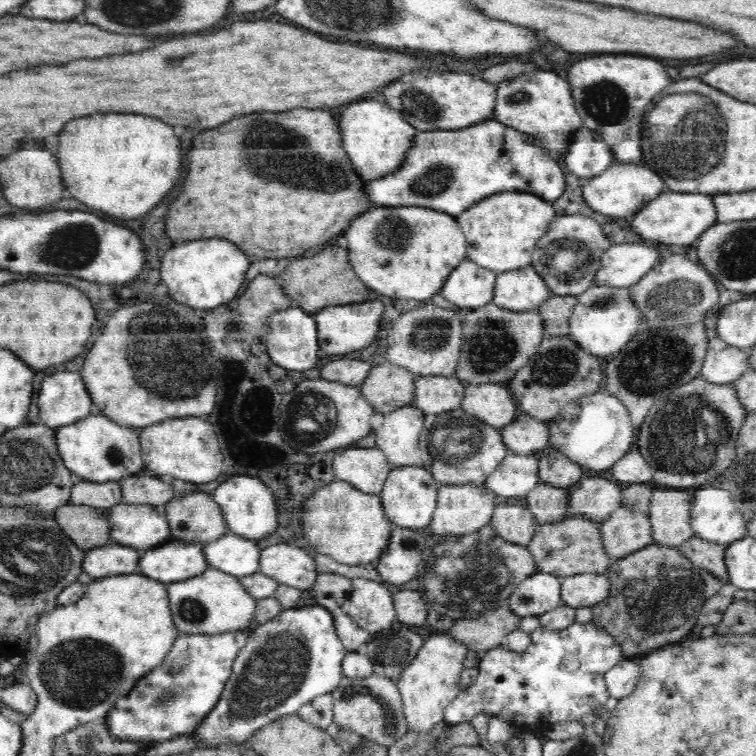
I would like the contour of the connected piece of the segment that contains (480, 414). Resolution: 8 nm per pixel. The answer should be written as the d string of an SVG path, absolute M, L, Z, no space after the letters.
M501 383L466 385L460 408L465 414L474 415L499 430L519 413L512 393Z

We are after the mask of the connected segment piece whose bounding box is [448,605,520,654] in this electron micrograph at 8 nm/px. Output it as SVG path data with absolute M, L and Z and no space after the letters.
M501 606L488 611L476 619L460 620L448 630L448 635L464 644L466 648L478 654L484 654L492 648L505 643L506 637L519 630L520 619L509 610L508 606Z

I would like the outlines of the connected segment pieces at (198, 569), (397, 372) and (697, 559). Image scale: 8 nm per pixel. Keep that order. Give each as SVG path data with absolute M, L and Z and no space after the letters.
M166 542L144 552L137 560L142 574L166 585L198 576L209 567L203 543Z
M390 362L373 366L360 385L360 392L376 412L388 414L412 405L416 377L407 368Z
M693 536L679 547L686 559L701 570L720 579L720 582L729 580L725 552L727 545L710 543L706 539Z

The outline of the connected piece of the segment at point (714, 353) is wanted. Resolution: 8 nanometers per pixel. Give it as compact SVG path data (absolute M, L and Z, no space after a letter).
M713 346L705 356L701 376L709 383L734 384L749 368L749 356L741 348Z

